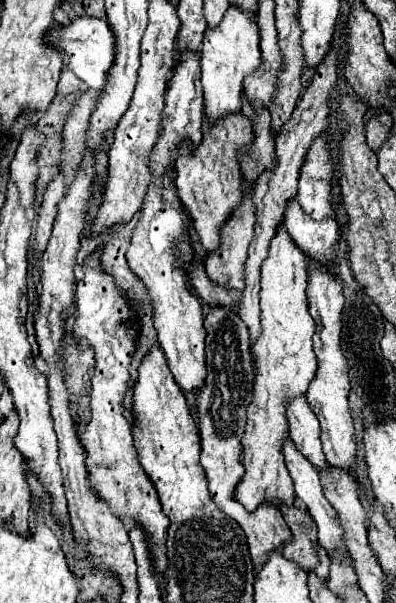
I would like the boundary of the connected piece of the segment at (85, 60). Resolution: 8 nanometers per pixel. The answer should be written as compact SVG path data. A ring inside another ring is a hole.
M76 18L74 22L70 22L68 26L62 28L54 28L48 34L48 42L56 48L62 48L66 54L66 64L68 68L86 82L88 88L94 90L104 90L106 82L108 82L108 72L114 66L114 58L116 58L116 36L110 28L110 24L106 20L98 20L98 18Z

